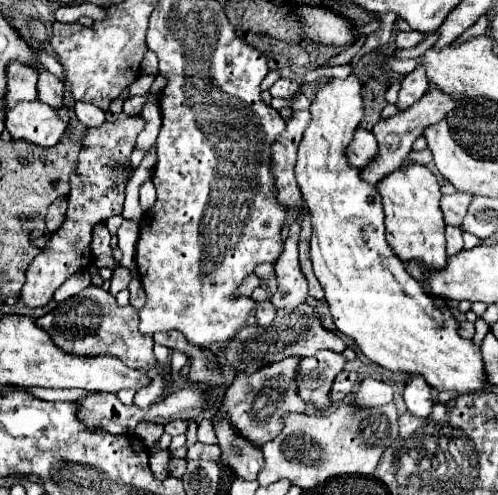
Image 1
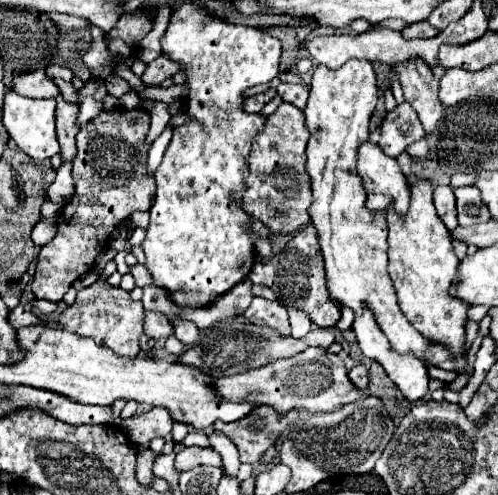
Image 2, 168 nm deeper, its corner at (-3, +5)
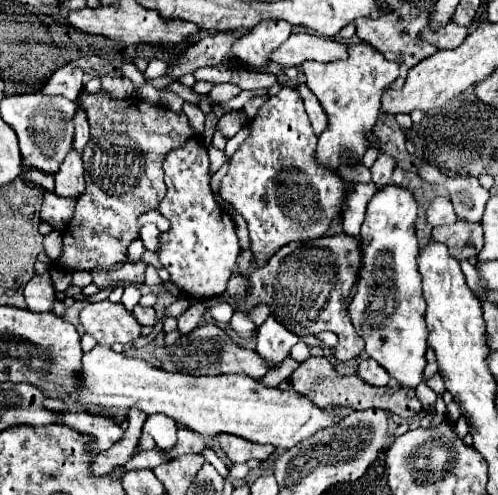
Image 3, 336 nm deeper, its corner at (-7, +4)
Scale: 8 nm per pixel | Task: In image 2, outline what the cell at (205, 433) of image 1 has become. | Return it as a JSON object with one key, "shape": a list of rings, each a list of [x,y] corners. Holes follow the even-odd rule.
{"shape":[[[210,434],[208,436],[212,448],[222,456],[222,462],[224,462],[224,474],[236,478],[238,474],[238,468],[240,468],[240,460],[238,460],[238,454],[236,454],[236,446],[232,444],[226,444],[226,440],[222,440],[222,434]]]}

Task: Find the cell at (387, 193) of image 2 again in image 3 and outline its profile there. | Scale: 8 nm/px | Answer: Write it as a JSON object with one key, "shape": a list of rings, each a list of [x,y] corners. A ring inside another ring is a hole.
{"shape":[[[388,185],[388,187],[378,187],[376,195],[368,201],[366,207],[366,219],[362,223],[362,281],[358,287],[356,297],[352,299],[348,311],[352,325],[356,331],[362,335],[366,343],[366,353],[368,357],[376,359],[388,373],[394,377],[402,387],[406,389],[416,389],[420,383],[424,383],[424,367],[426,367],[426,337],[428,329],[424,323],[424,297],[422,297],[422,277],[418,273],[416,257],[420,253],[418,249],[418,239],[414,233],[414,223],[416,223],[416,201],[412,193],[402,187],[402,185]]]}

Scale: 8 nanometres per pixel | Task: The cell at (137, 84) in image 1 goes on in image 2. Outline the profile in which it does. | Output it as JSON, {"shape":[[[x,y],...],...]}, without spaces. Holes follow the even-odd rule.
{"shape":[[[162,54],[160,58],[156,58],[154,62],[148,64],[146,72],[142,74],[142,80],[146,84],[162,84],[166,78],[172,78],[180,70],[182,70],[182,66],[178,62],[170,60],[168,54]]]}

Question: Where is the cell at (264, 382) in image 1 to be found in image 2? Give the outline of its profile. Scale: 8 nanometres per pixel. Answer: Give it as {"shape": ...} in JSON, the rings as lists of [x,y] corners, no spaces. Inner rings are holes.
{"shape":[[[260,406],[256,414],[248,414],[248,418],[242,418],[240,422],[216,422],[214,430],[228,436],[238,452],[240,462],[258,462],[260,456],[274,446],[274,440],[280,438],[280,434],[298,420],[298,410],[290,410],[282,418],[278,418],[278,412],[270,406]]]}

